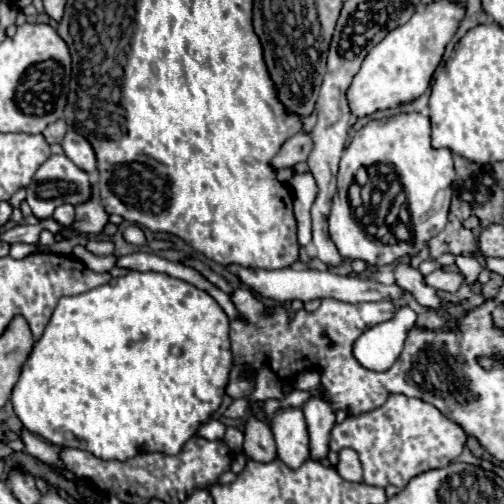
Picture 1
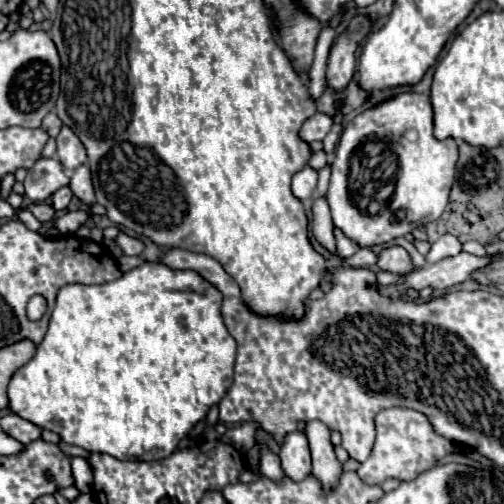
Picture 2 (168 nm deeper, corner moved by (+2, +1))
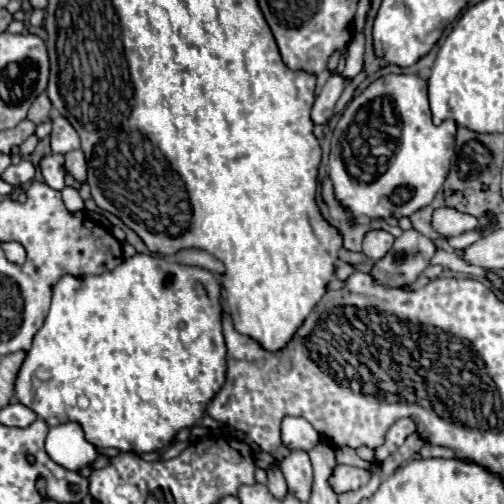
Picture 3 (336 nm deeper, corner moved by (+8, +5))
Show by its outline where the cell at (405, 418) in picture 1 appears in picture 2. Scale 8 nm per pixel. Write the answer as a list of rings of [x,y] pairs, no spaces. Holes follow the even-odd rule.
[[[390,407],[382,409],[376,415],[376,443],[366,459],[358,467],[358,477],[368,485],[380,485],[384,479],[398,479],[410,481],[416,479],[422,471],[432,469],[442,457],[452,453],[456,447],[452,441],[440,437],[432,423],[420,411],[406,409],[406,407]]]

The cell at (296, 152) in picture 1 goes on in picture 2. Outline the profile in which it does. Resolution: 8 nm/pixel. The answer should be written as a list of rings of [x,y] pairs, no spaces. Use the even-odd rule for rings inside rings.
[[[316,113],[314,117],[310,117],[302,127],[300,127],[300,139],[306,143],[312,141],[324,141],[324,137],[330,133],[332,129],[332,117],[324,115],[324,113]]]

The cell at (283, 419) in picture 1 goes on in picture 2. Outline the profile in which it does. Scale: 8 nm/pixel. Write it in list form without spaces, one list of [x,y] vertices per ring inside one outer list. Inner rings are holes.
[[[292,431],[292,433],[284,435],[284,443],[282,443],[278,455],[282,461],[282,469],[290,479],[298,481],[312,473],[308,439],[302,431]]]

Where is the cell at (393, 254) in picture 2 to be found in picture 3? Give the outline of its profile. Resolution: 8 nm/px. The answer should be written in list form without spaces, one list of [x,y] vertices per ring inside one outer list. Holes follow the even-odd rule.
[[[372,229],[364,235],[364,241],[362,241],[362,253],[370,259],[380,259],[380,255],[386,255],[388,253],[388,247],[392,247],[394,243],[394,237],[388,233],[388,231],[382,231],[382,229]]]

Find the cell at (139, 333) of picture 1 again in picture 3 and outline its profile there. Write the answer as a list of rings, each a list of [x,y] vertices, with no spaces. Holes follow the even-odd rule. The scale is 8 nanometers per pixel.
[[[136,253],[134,257],[128,257],[116,269],[106,271],[102,275],[84,275],[84,277],[64,275],[54,287],[54,297],[52,297],[52,307],[48,311],[48,317],[46,317],[42,329],[34,335],[32,349],[26,353],[26,359],[20,367],[20,373],[16,379],[18,401],[22,405],[30,407],[50,427],[76,419],[84,427],[84,433],[88,435],[88,439],[92,439],[92,443],[96,443],[96,447],[100,447],[100,449],[116,447],[120,451],[142,451],[142,453],[164,449],[180,429],[192,427],[202,419],[202,415],[206,413],[206,405],[212,401],[212,397],[224,385],[226,343],[222,337],[224,309],[222,309],[220,291],[222,291],[220,281],[212,271],[202,269],[202,267],[190,267],[190,265],[170,261],[170,259],[158,257],[158,255],[144,255],[144,253]]]

